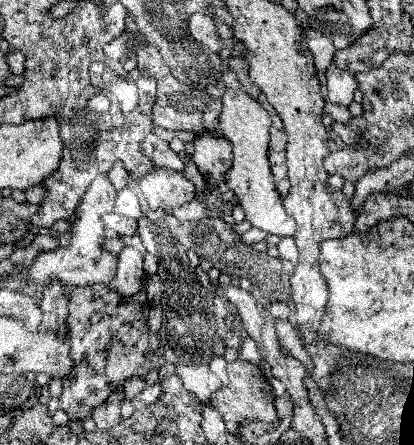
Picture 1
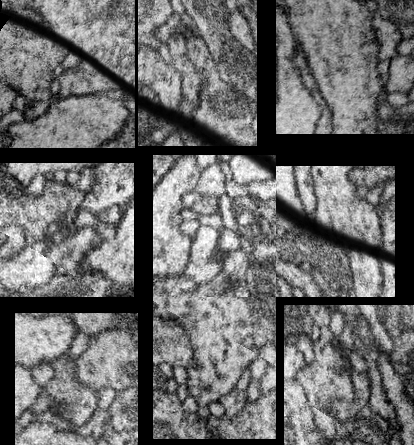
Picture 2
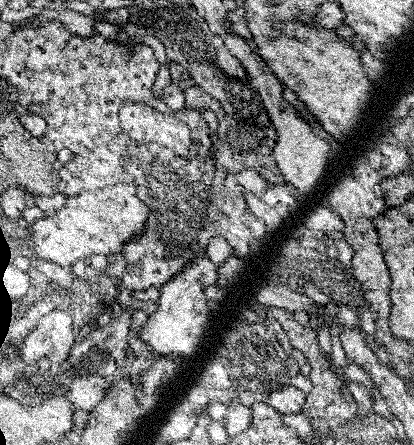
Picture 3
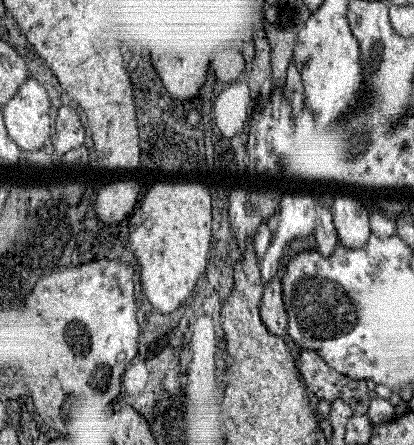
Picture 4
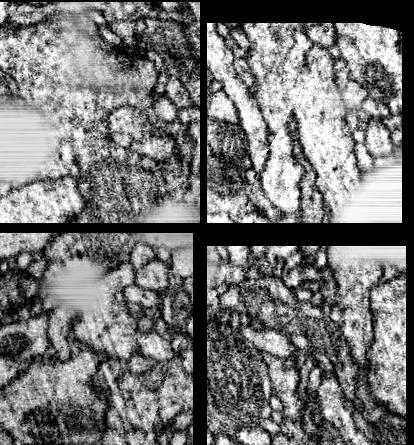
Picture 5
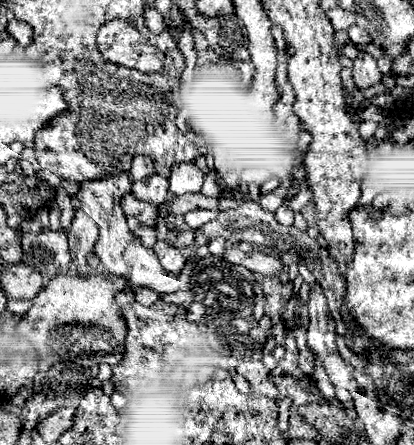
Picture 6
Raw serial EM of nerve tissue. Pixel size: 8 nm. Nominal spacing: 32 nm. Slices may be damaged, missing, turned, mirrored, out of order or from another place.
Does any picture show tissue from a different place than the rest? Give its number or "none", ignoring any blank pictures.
4

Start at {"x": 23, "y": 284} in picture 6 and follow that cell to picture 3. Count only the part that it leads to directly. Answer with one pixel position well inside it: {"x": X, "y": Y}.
{"x": 91, "y": 391}

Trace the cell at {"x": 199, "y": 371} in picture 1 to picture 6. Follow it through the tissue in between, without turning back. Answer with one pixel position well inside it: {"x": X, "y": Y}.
{"x": 253, "y": 370}

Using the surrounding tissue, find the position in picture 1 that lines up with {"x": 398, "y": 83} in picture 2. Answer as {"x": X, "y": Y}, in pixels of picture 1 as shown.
{"x": 338, "y": 96}

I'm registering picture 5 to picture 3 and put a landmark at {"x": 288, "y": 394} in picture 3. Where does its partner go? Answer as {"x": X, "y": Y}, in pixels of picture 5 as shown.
{"x": 253, "y": 432}

